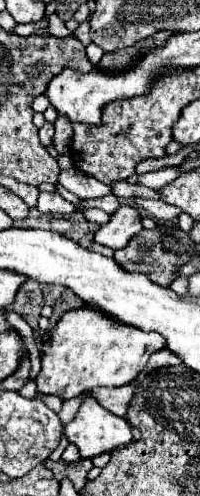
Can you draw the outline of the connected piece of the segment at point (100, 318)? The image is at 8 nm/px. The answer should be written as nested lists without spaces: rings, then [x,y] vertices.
[[[76,308],[66,312],[54,328],[48,328],[40,360],[42,370],[36,376],[36,398],[54,394],[62,400],[76,398],[96,386],[130,384],[146,366],[148,358],[166,347],[165,339],[156,332],[142,332],[134,326],[116,324],[106,314],[92,308]]]

